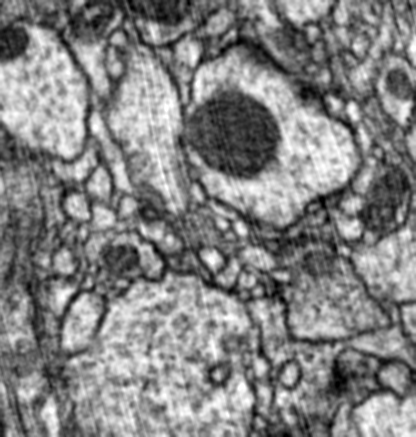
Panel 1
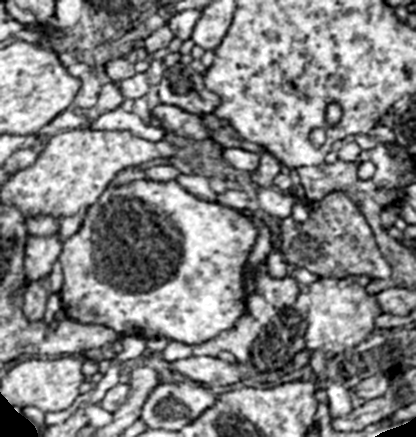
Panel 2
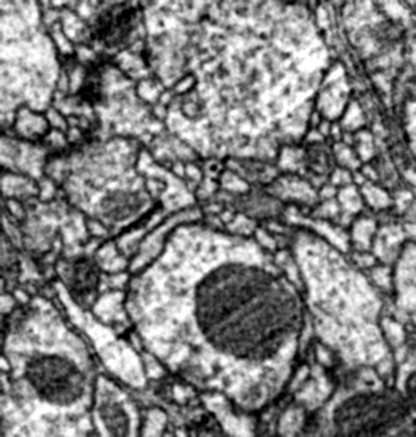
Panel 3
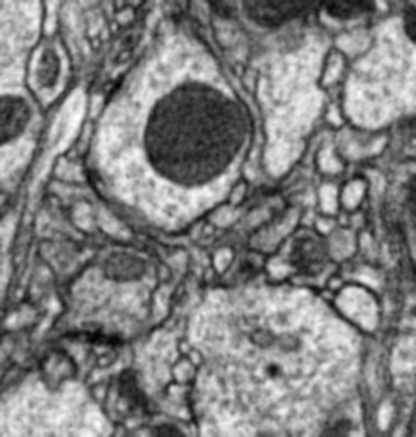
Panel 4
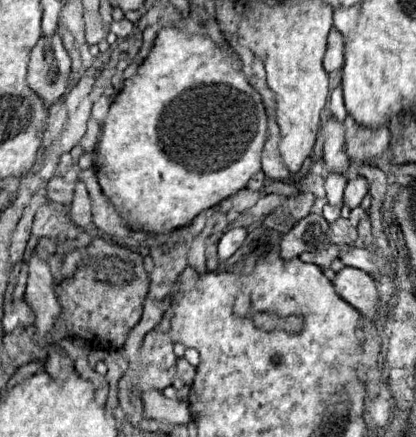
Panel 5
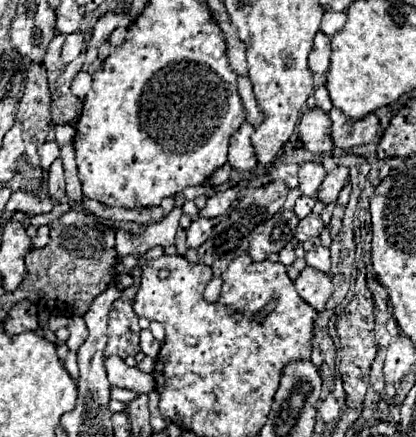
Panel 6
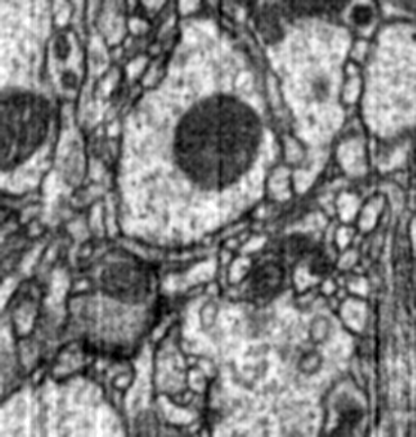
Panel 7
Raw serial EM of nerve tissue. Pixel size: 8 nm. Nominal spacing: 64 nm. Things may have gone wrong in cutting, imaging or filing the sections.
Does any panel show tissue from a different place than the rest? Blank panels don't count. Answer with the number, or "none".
none

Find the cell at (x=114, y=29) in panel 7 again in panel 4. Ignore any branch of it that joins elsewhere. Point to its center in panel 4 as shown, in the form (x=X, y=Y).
(x=96, y=19)

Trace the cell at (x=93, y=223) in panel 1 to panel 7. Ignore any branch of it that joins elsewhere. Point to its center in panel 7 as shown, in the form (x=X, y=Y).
(x=349, y=202)

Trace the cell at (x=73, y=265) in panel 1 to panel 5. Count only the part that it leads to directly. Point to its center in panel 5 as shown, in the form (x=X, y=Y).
(x=364, y=228)

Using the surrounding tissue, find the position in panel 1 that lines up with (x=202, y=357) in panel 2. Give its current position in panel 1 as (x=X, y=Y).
(x=367, y=131)

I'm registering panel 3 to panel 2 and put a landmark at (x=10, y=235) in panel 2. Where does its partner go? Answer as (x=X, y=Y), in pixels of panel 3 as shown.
(x=353, y=384)

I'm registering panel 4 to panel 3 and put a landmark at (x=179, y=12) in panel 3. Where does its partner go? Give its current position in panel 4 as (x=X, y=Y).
(x=232, y=436)

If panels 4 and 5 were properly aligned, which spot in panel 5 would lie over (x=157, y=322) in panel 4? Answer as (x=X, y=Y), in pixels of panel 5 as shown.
(x=149, y=328)

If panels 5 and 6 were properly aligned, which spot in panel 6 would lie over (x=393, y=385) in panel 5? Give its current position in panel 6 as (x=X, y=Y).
(x=349, y=383)

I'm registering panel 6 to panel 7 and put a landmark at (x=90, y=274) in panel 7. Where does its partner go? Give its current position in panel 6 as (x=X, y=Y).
(x=49, y=231)

